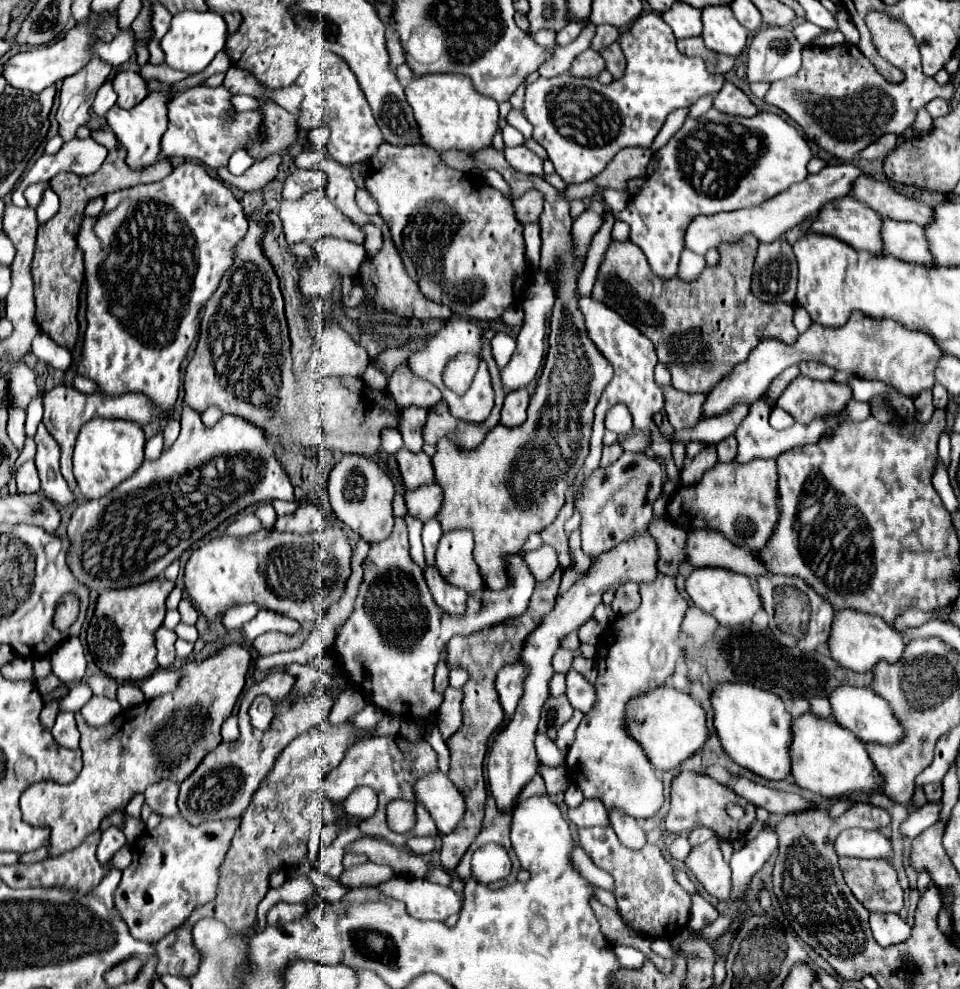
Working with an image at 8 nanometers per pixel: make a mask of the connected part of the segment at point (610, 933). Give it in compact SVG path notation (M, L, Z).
M594 897L590 899L590 905L592 905L594 915L598 917L598 923L600 923L600 927L602 927L602 933L608 937L610 943L634 947L634 949L642 951L660 971L664 971L666 967L670 967L670 971L672 971L674 963L668 961L668 959L662 959L660 955L656 955L656 953L650 949L650 943L652 943L650 937L640 935L638 931L628 929L628 927L624 925L624 921L620 919L620 915L616 913L616 909L610 909L610 907L602 905L602 903L600 903L598 899L594 899Z

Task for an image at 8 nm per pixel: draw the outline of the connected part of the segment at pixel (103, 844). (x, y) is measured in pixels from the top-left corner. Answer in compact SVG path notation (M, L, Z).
M108 827L106 831L102 831L102 839L100 839L100 845L98 845L98 851L96 851L96 857L100 863L108 865L110 859L114 857L114 853L126 845L126 837L120 829L116 827Z

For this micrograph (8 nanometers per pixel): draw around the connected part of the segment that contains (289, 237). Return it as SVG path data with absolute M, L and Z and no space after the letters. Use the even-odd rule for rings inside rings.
M324 189L308 191L308 193L302 195L300 199L296 199L292 205L284 205L284 201L282 201L280 219L282 219L284 235L286 235L286 241L288 241L290 249L292 249L294 243L298 243L298 241L316 241L316 239L320 239L322 235L332 235L332 237L338 237L338 239L348 239L348 241L354 241L354 243L364 243L364 239L366 239L362 227L358 227L358 225L354 225L350 219L346 219L346 217L336 209L336 205L330 203L330 199L326 197L326 191L324 191Z

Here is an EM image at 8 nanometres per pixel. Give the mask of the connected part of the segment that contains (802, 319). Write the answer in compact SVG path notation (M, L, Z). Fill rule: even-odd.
M796 307L794 309L794 325L800 329L800 331L806 331L806 327L812 323L812 319L810 319L810 315L802 309L802 307Z

